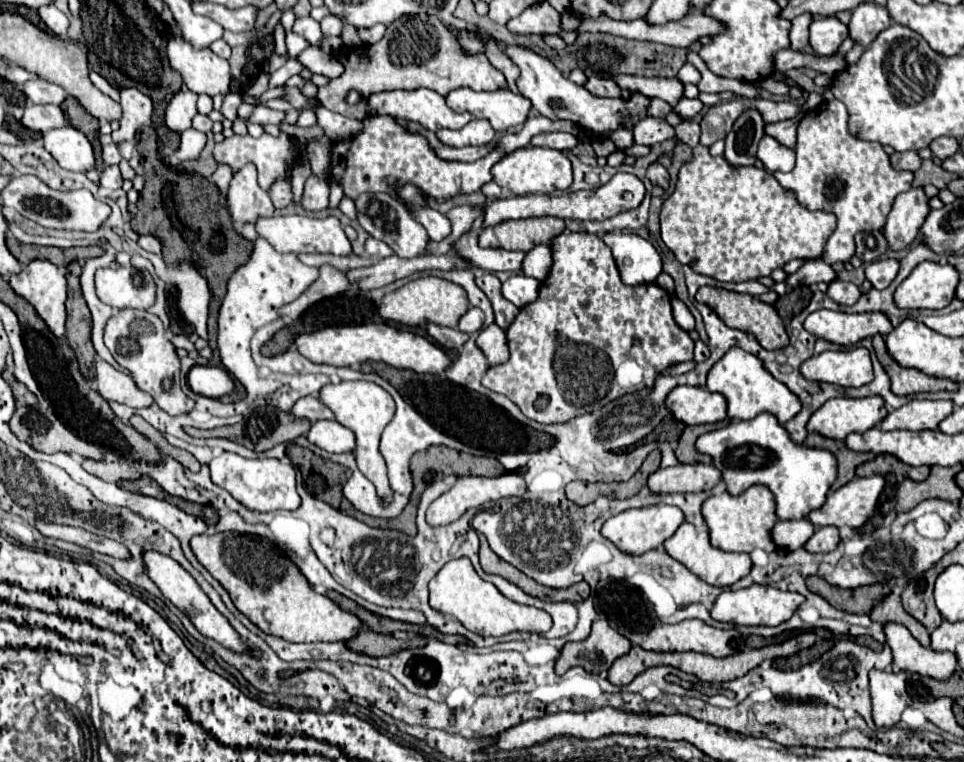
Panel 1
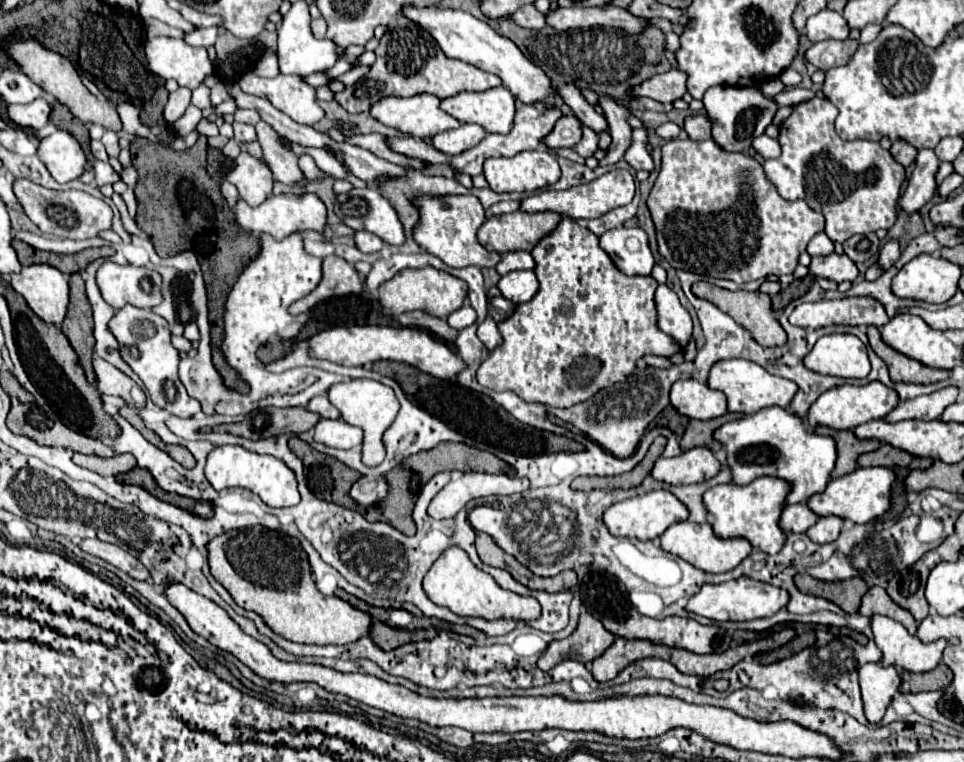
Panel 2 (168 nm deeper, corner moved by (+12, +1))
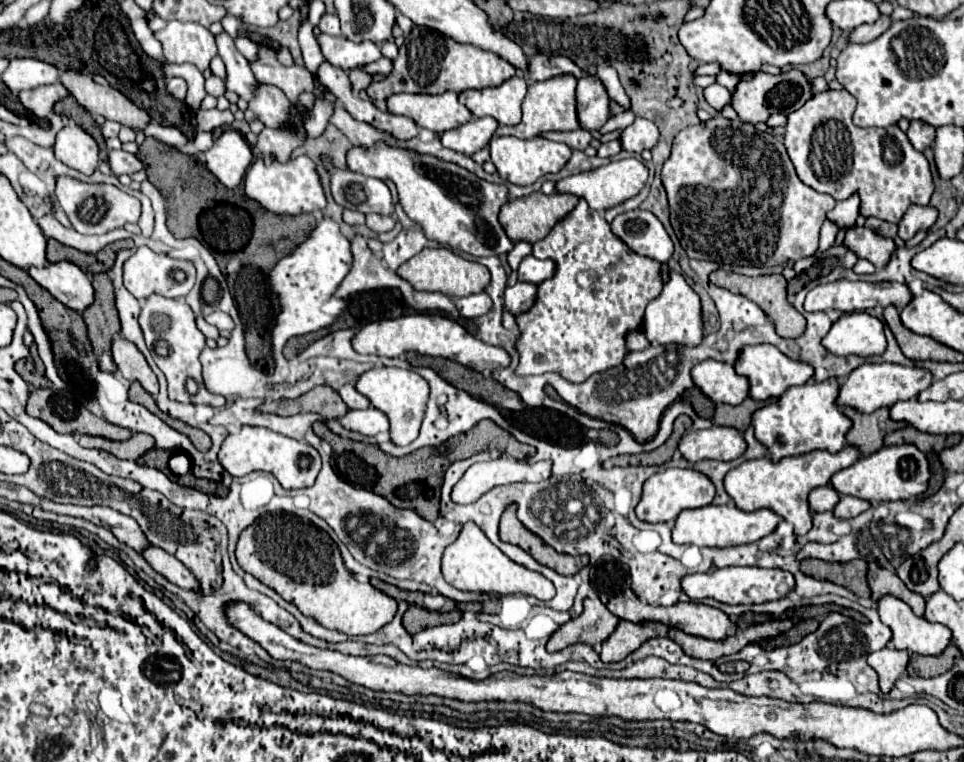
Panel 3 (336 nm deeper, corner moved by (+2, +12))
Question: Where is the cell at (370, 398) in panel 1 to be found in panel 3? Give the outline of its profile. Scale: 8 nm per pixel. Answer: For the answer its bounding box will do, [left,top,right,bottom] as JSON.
[356,366,430,446]

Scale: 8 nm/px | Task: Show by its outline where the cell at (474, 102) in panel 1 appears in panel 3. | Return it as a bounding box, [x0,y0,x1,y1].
[460,76,526,126]

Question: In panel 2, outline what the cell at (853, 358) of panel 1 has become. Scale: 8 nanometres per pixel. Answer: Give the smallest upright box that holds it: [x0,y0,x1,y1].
[804,335,870,379]

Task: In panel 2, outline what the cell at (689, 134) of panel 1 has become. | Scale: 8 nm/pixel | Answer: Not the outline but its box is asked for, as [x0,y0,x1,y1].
[624,127,654,171]

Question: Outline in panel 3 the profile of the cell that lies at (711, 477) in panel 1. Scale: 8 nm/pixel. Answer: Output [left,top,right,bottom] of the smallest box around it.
[680,426,746,460]

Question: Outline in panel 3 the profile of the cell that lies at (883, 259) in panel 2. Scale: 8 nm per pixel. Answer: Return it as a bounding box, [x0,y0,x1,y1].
[898,204,938,240]

